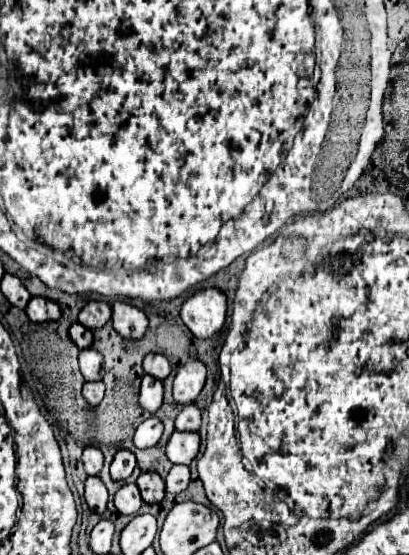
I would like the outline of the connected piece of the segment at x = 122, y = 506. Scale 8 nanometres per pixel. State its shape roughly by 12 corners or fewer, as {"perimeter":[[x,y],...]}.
{"perimeter":[[134,483],[114,495],[118,513],[136,515],[142,497]]}

